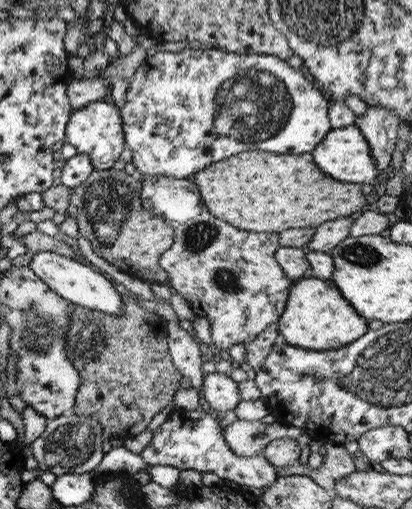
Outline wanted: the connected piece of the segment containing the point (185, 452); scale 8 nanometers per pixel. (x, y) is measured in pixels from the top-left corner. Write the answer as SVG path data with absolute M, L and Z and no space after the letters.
M199 409L172 411L169 417L152 431L150 442L138 453L150 466L165 465L177 470L195 470L199 473L211 472L223 481L234 482L246 489L265 489L277 479L279 468L271 465L263 455L245 457L233 455L222 436L221 422Z

